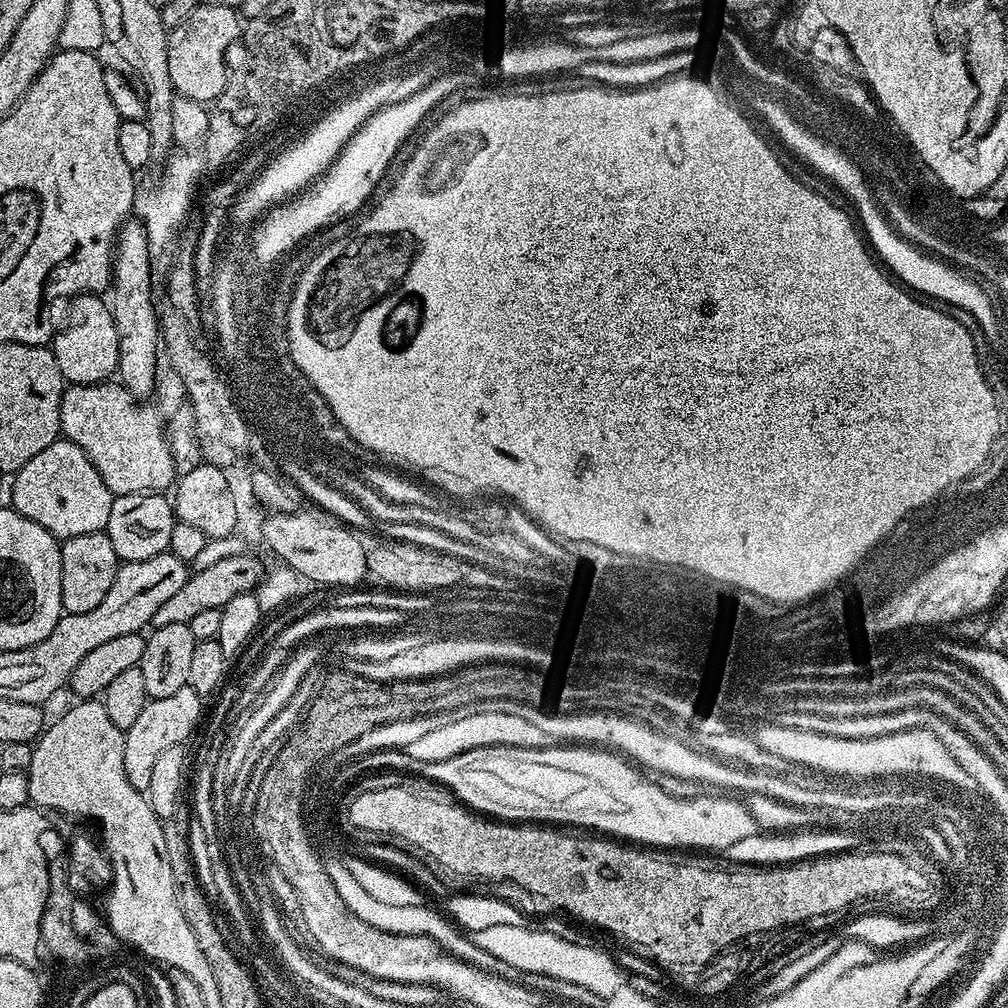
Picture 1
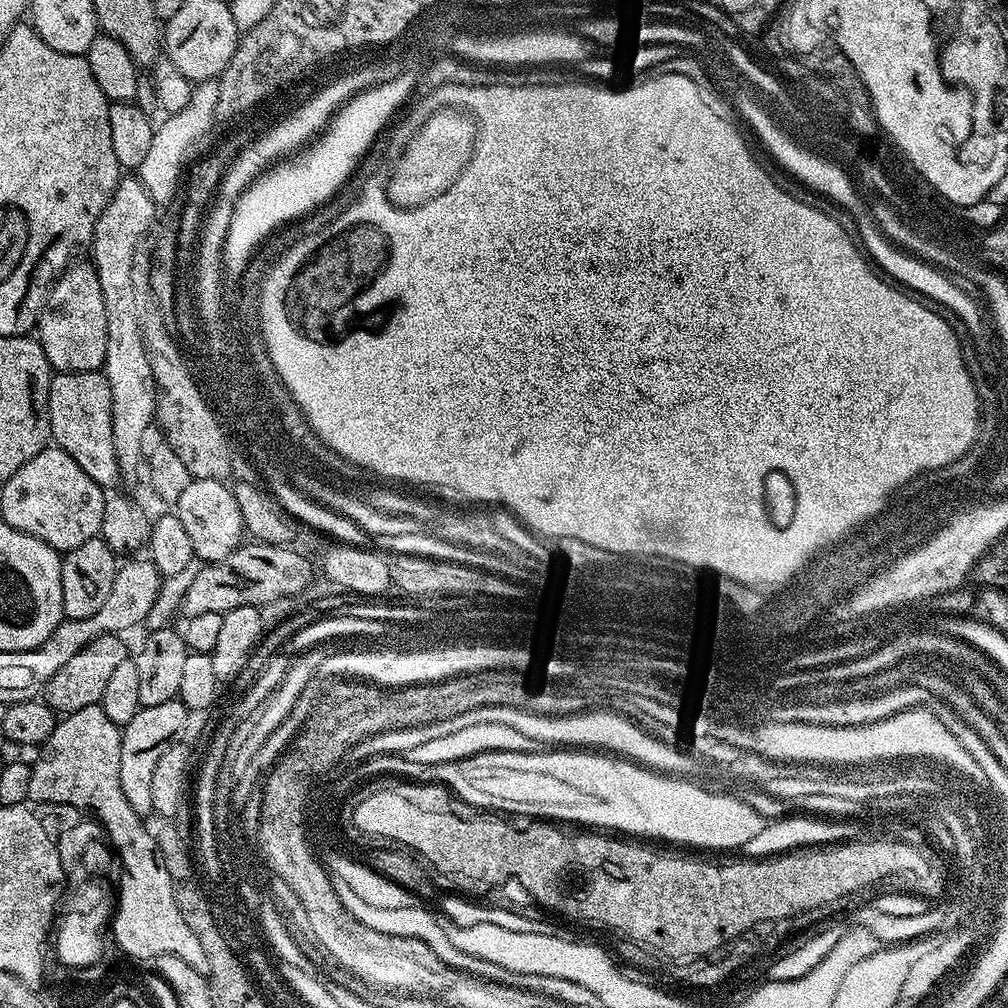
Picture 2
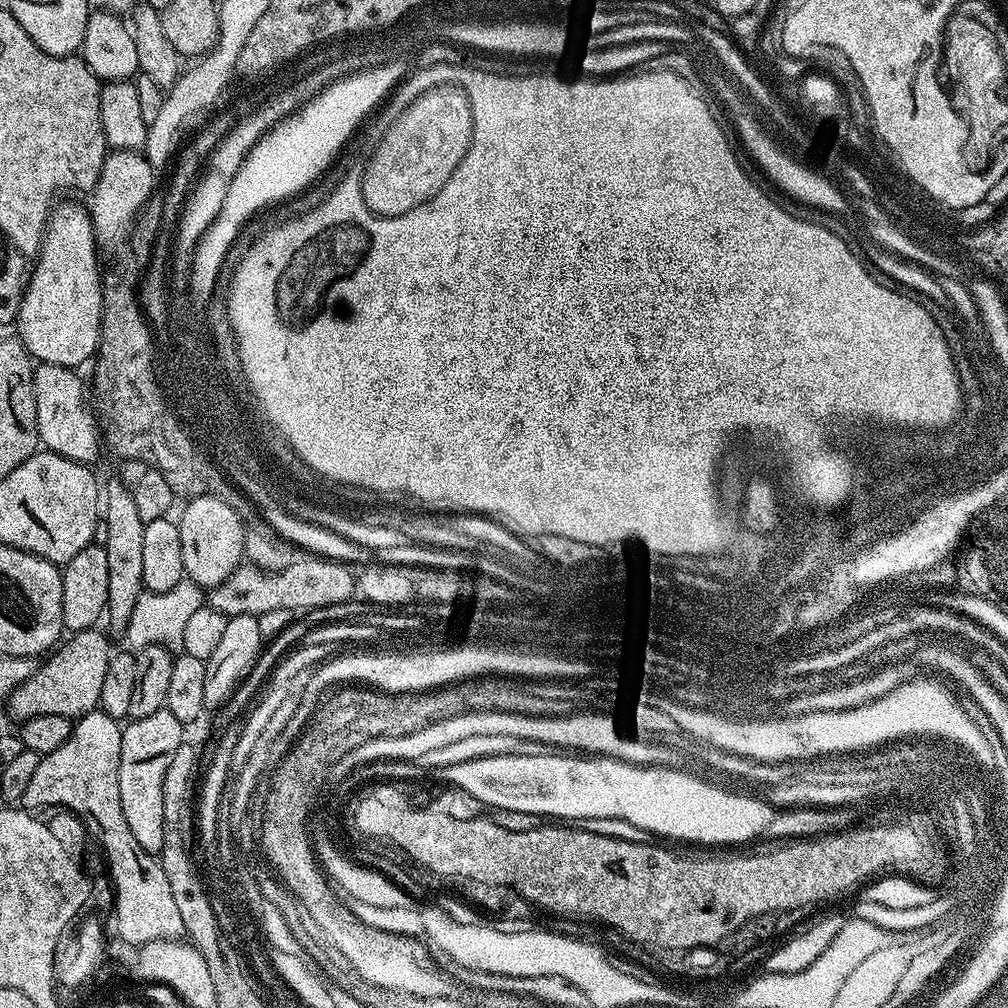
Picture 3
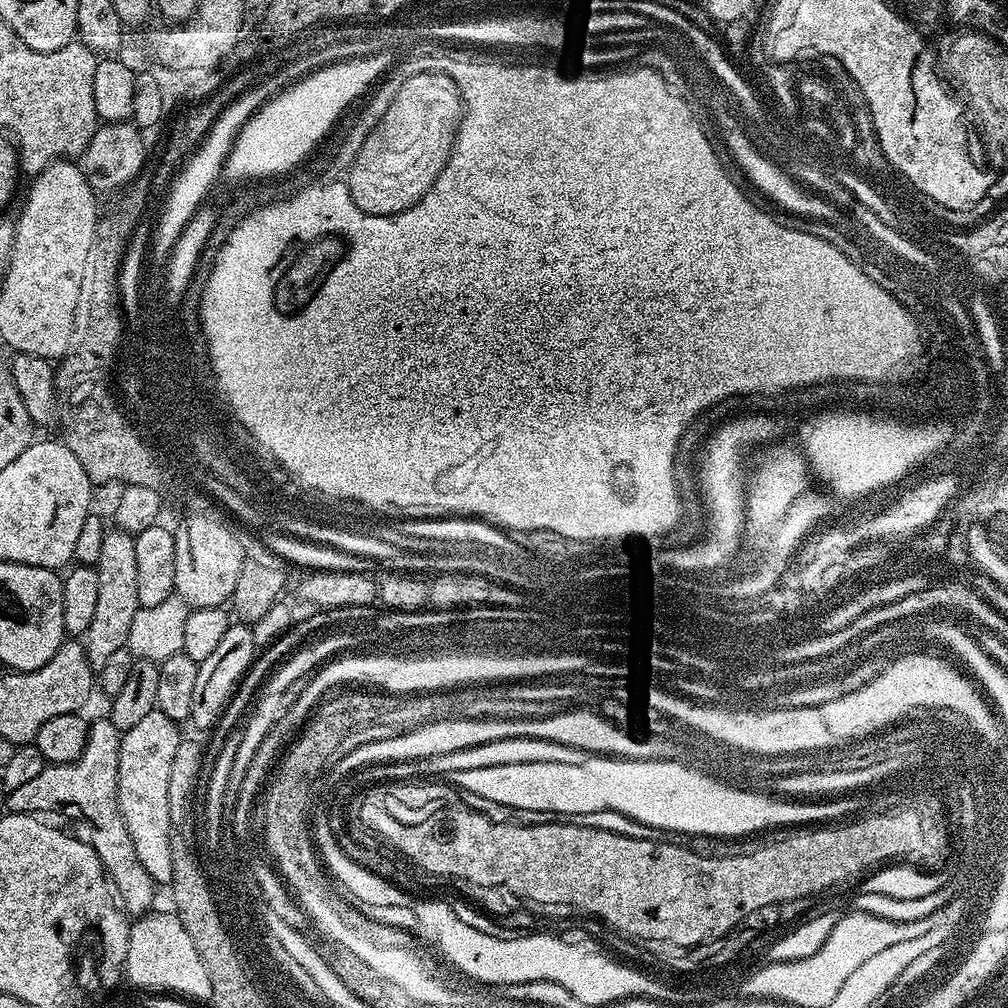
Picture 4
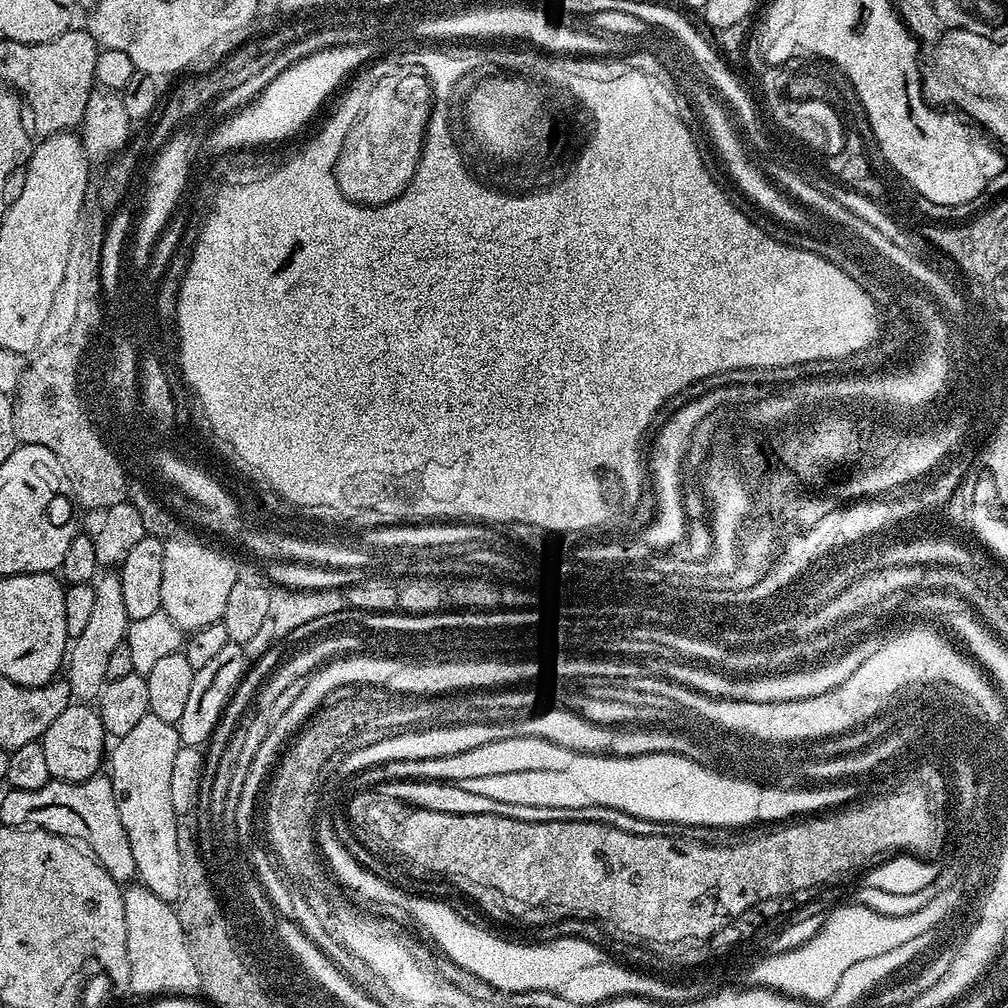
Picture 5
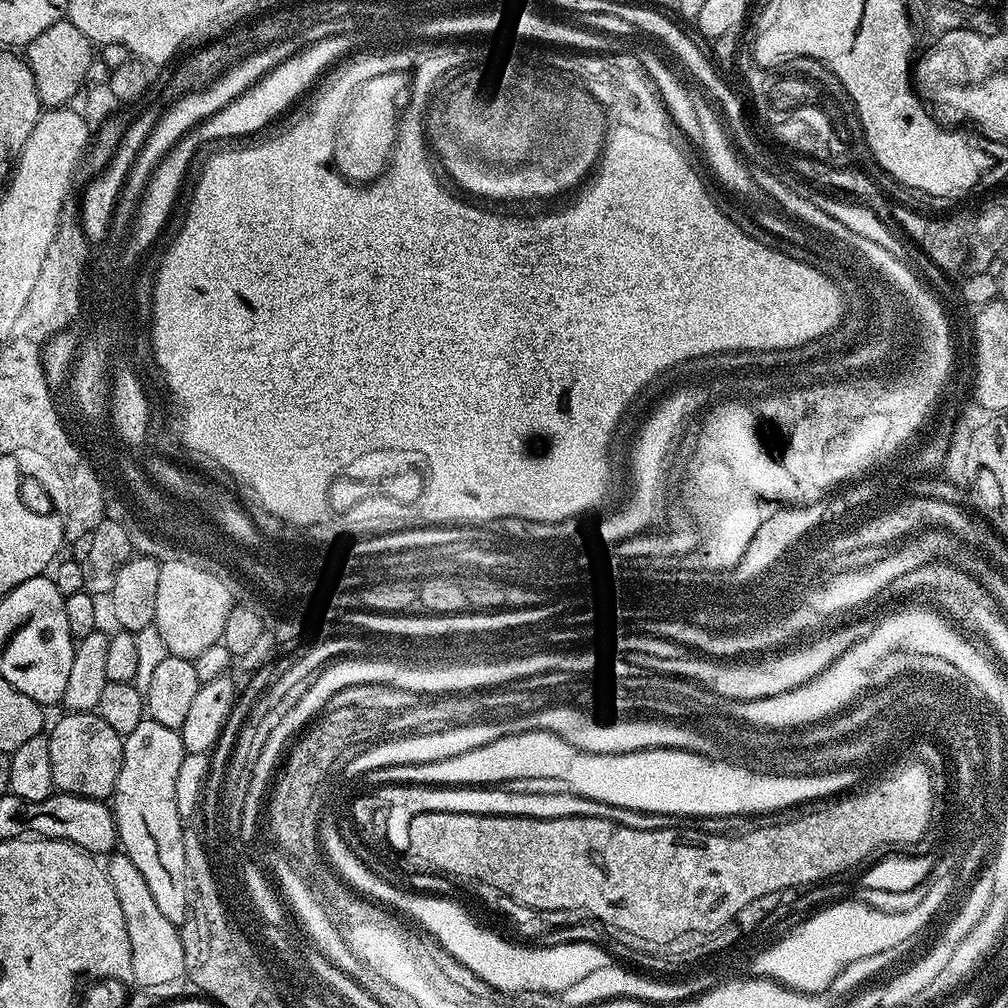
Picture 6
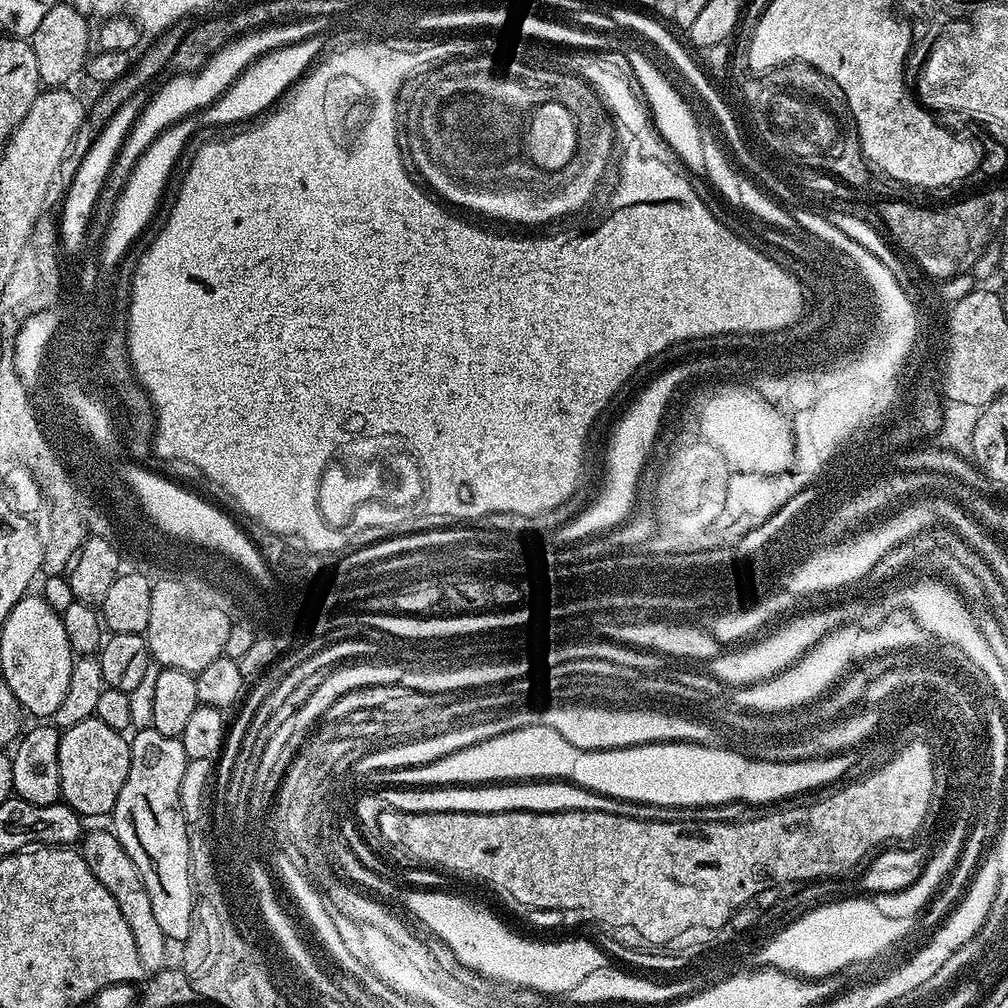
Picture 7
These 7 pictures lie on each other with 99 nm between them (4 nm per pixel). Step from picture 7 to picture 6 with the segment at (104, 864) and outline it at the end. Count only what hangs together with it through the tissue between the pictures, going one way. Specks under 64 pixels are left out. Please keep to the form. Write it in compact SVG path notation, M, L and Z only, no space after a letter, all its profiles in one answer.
M112 854L107 860L106 871L118 894L118 906L122 906L122 918L126 918L126 934L130 938L132 955L132 980L135 987L152 990L156 986L173 981L174 978L184 976L186 972L184 947L178 925L170 922L170 918L166 918L162 910L158 910L146 878L142 878L138 866L134 866L129 856Z

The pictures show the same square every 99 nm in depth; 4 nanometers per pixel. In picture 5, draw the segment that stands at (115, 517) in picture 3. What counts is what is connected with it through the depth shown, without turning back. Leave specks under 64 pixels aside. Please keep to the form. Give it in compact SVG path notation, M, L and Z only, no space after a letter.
M115 571L99 577L94 584L94 607L92 607L90 623L82 629L70 644L66 653L66 679L73 697L80 702L92 702L99 697L100 692L108 683L106 665L110 662L110 654L118 650L120 644L125 643L128 633L129 618L126 605L122 598L122 582Z

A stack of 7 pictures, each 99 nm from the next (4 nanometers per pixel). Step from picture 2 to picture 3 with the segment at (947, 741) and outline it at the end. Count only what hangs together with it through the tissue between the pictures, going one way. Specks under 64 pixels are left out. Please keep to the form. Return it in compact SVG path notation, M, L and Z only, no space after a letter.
M932 678L912 680L908 684L898 686L881 700L858 706L857 709L785 716L785 721L780 724L780 728L784 728L784 736L792 736L792 740L788 740L788 752L792 752L792 756L808 756L823 752L838 754L838 750L866 746L876 750L895 736L921 733L926 726L931 726L938 732L954 732L958 738L962 738L964 748L972 748L972 752L976 752L976 756L980 756L984 764L992 764L993 741L989 733L987 731L984 733L964 713L963 706L942 685L935 684L940 682L928 679Z

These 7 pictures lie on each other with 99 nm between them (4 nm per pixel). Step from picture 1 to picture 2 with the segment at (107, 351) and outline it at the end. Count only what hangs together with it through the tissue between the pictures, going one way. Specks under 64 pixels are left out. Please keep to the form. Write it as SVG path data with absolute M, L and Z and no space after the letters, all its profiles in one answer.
M73 262L64 269L47 293L46 307L40 314L38 339L56 372L95 372L103 369L106 358L107 322L102 287L94 264L80 263Z

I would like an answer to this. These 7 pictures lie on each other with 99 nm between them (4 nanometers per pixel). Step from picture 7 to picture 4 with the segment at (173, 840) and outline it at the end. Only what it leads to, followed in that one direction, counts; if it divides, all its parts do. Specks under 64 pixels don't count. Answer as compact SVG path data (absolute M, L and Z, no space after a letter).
M155 711L146 714L130 730L120 737L118 754L118 806L130 830L130 842L138 853L146 874L157 885L168 886L172 882L174 862L170 854L170 774L174 765L175 750L182 739L181 725L166 718L166 714Z

